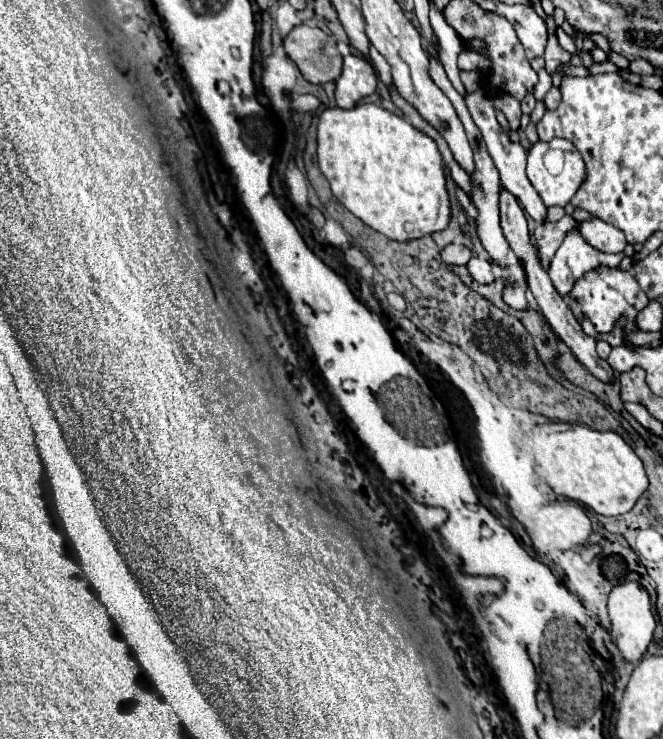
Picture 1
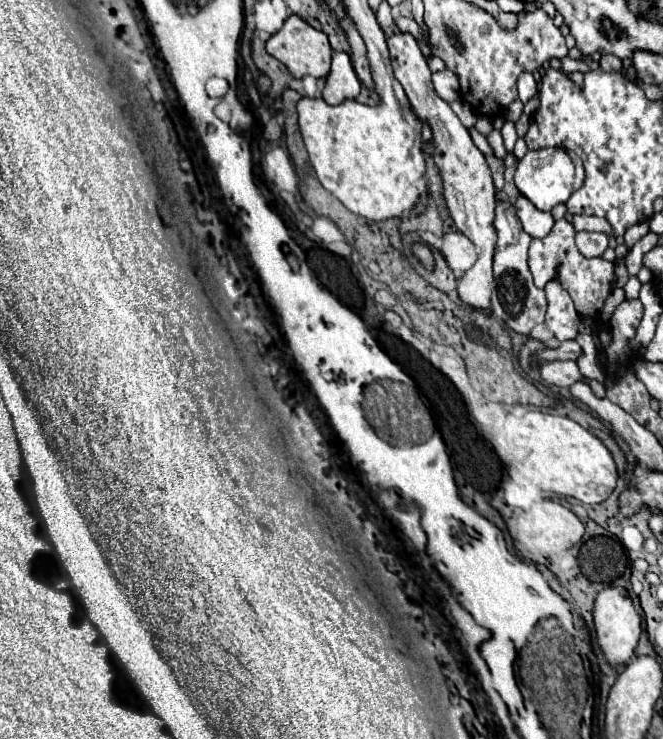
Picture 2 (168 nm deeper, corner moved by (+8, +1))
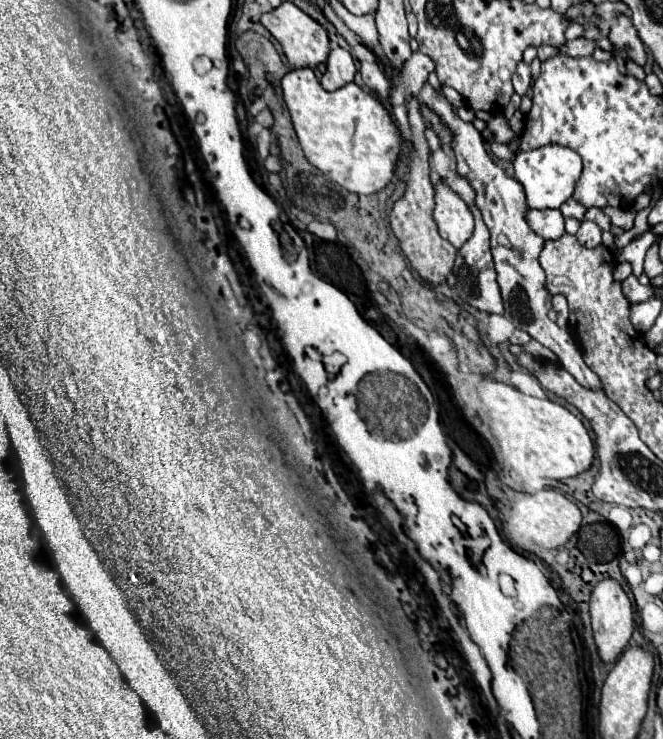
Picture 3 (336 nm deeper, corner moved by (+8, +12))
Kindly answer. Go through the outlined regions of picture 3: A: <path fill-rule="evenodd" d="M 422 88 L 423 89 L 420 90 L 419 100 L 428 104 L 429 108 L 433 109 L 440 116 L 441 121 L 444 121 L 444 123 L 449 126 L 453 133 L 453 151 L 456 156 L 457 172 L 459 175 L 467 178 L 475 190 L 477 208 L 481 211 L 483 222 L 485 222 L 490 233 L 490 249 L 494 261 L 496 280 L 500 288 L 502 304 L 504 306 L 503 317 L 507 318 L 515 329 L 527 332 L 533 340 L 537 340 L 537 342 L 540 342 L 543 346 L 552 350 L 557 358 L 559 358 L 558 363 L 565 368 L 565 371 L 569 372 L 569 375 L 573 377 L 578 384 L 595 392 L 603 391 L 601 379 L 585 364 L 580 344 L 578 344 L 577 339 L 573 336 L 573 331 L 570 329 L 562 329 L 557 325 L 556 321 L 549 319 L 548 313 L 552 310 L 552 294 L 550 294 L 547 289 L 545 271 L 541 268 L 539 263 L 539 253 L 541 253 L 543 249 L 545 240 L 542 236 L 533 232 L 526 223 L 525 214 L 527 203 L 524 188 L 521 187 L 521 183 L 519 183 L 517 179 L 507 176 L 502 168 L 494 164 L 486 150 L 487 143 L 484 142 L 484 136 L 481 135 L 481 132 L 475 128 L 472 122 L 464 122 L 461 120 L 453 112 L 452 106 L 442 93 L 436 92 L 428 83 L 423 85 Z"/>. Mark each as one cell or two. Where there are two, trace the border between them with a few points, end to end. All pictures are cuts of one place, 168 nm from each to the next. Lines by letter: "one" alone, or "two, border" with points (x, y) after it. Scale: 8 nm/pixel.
A: one

